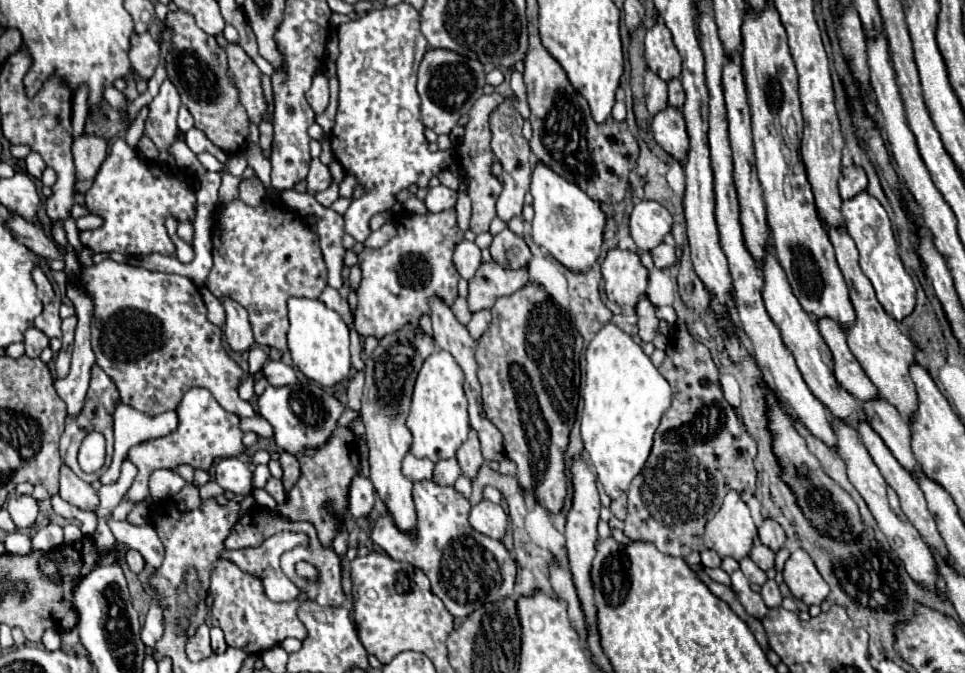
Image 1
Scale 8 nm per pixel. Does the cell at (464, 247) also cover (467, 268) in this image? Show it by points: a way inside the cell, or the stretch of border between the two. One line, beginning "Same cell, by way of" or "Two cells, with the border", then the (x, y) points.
Same cell, by way of (462, 258)

